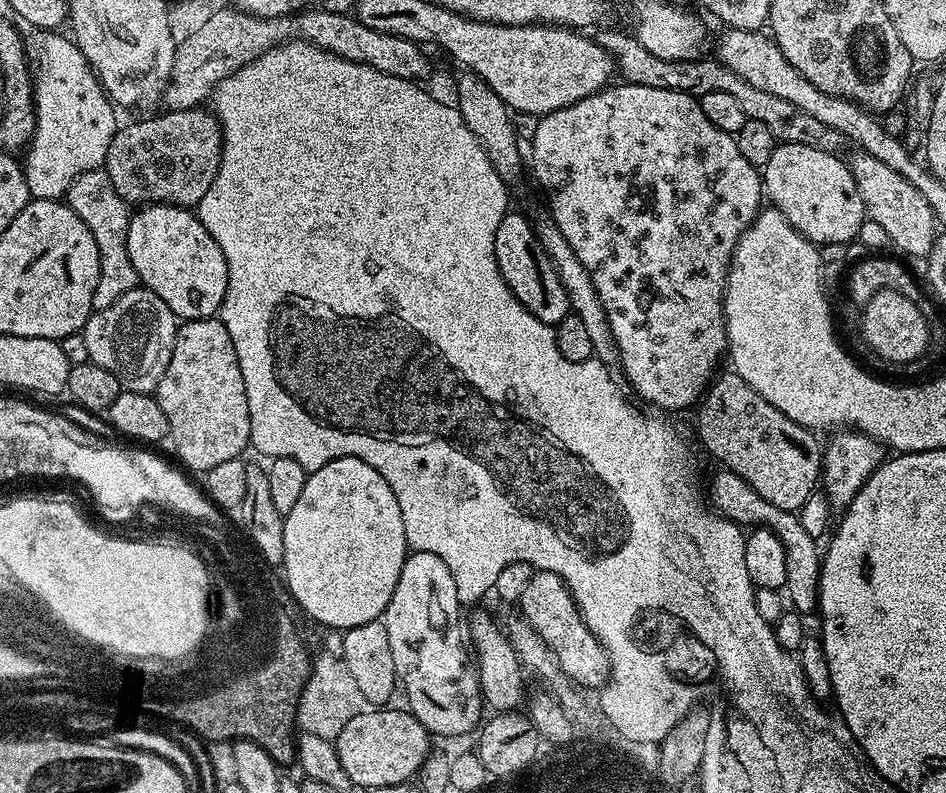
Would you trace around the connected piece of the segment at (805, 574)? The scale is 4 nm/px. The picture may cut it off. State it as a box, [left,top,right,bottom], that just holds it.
[710,468,822,611]

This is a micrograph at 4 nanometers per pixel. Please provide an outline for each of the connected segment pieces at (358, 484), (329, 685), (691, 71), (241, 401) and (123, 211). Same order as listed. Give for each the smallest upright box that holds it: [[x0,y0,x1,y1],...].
[[283,458,409,630],[296,651,376,740],[599,32,846,153],[154,319,252,474],[66,168,140,312]]

